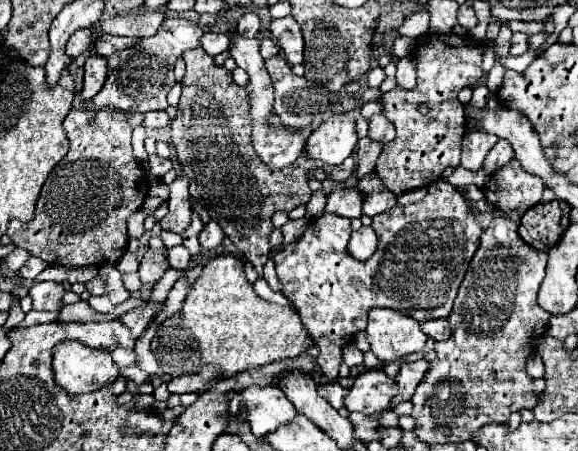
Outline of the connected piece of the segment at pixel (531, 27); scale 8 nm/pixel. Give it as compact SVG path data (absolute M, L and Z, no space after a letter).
M510 21L510 23L502 23L502 25L508 25L512 31L522 31L526 35L534 35L534 33L544 31L544 23L546 21Z

